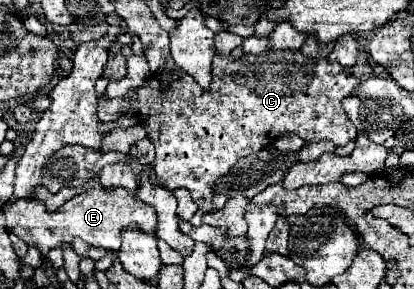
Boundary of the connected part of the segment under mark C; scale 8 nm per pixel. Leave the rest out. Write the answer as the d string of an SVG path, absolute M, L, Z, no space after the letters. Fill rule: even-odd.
M269 49L261 55L243 55L239 59L231 55L215 55L211 77L213 79L209 89L203 91L199 87L193 87L193 79L189 79L189 75L183 69L175 67L173 71L153 73L145 81L145 85L141 85L133 93L131 99L107 99L105 95L99 95L97 103L97 115L101 121L115 121L127 113L135 113L139 117L141 125L145 125L149 141L155 147L157 183L167 187L169 191L185 187L203 213L213 211L211 199L217 179L229 173L237 159L261 151L283 133L297 133L303 141L327 139L333 141L333 145L347 145L351 139L357 137L353 123L345 117L341 101L357 89L359 79L353 77L353 73L341 67L337 61L305 57L301 51L291 49Z

